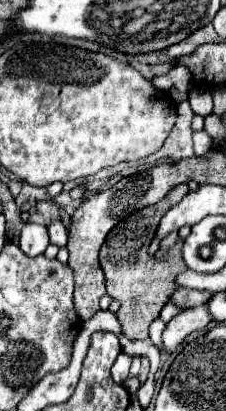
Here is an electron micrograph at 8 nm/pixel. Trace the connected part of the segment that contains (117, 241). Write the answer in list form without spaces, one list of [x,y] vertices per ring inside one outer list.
[[[182,183],[182,185],[174,187],[160,203],[126,217],[108,233],[108,237],[100,249],[100,265],[106,273],[106,287],[108,287],[108,293],[114,299],[118,299],[122,305],[116,317],[128,339],[146,339],[148,337],[150,323],[154,319],[158,319],[162,307],[168,303],[170,295],[178,287],[176,285],[178,273],[186,271],[186,263],[182,261],[182,249],[172,247],[168,251],[168,255],[160,261],[156,261],[152,255],[148,255],[148,245],[152,243],[152,237],[156,233],[160,217],[172,205],[176,205],[186,193],[188,193],[188,185]]]

